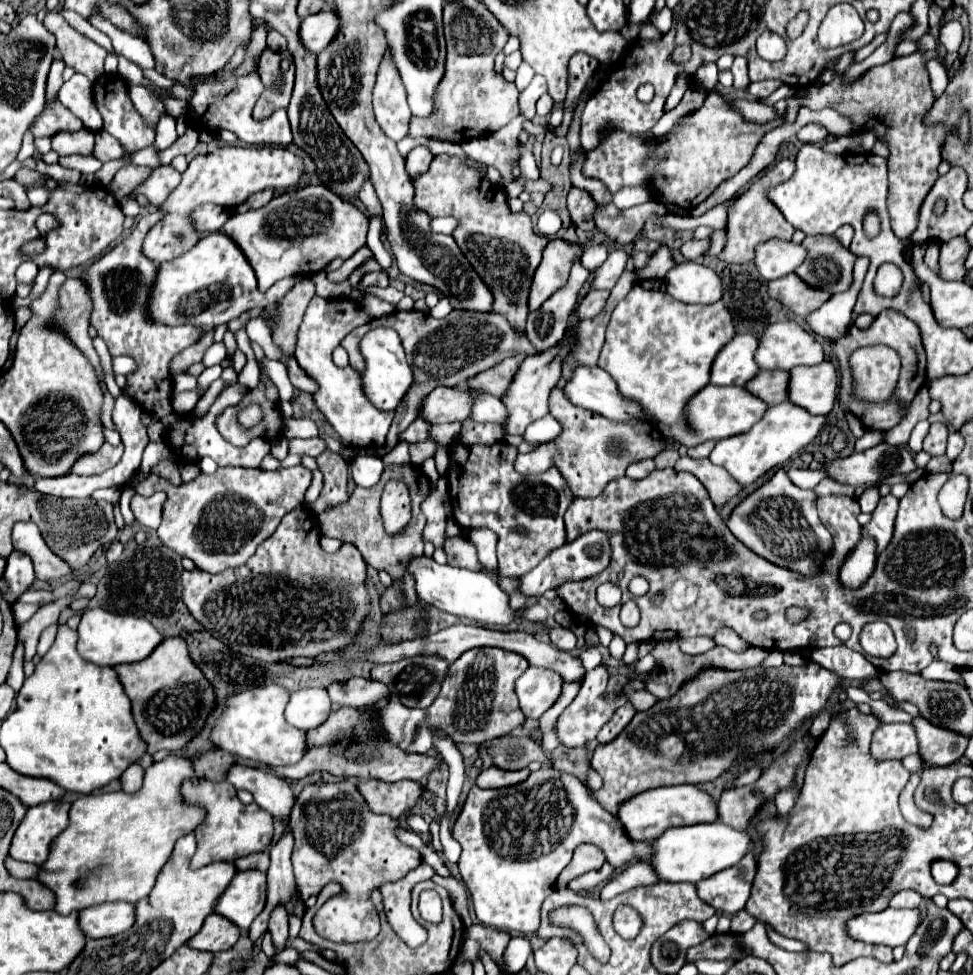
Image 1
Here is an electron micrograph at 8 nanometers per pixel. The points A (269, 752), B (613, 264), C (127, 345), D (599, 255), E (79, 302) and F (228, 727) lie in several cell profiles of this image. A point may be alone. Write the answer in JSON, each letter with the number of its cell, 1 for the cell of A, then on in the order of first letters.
{"A":1,"B":2,"C":3,"D":4,"E":5,"F":1}

